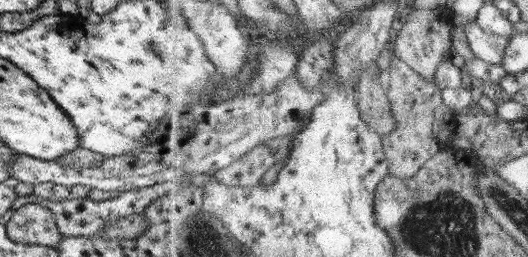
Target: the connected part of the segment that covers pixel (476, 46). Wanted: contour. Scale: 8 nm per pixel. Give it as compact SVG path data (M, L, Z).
M478 21L469 23L463 27L469 48L475 58L489 62L495 65L502 65L503 56L505 56L506 48L511 37L499 36L497 34L488 33L480 27Z

